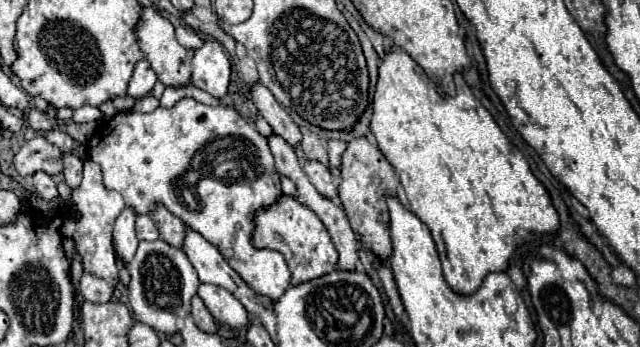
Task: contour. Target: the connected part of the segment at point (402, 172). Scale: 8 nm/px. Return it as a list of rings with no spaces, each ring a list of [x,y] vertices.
[[[392,46],[384,58],[380,58],[378,62],[378,82],[376,82],[376,90],[374,90],[374,104],[372,104],[372,122],[370,122],[370,130],[376,136],[378,148],[382,150],[382,154],[386,156],[386,160],[394,166],[400,184],[406,192],[406,198],[410,202],[410,210],[430,228],[432,238],[436,242],[436,250],[440,254],[442,266],[444,266],[444,278],[450,284],[450,288],[458,294],[472,294],[480,288],[484,276],[488,272],[494,270],[506,270],[508,266],[508,258],[512,256],[514,248],[530,238],[534,238],[536,234],[546,234],[546,232],[556,232],[558,230],[558,214],[550,202],[548,192],[544,190],[544,186],[536,180],[536,176],[530,172],[530,166],[526,162],[526,158],[522,156],[522,152],[504,136],[504,132],[498,128],[498,124],[494,122],[494,118],[490,116],[490,112],[474,98],[470,86],[466,84],[466,80],[456,72],[454,74],[454,84],[456,84],[456,96],[448,96],[440,86],[436,86],[426,74],[424,70],[398,46]]]

